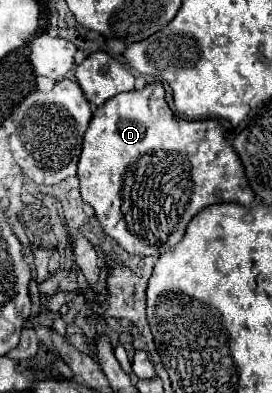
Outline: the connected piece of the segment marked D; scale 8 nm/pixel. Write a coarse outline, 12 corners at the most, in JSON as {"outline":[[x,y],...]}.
{"outline":[[158,79],[94,111],[78,181],[134,255],[254,201],[220,121]]}

